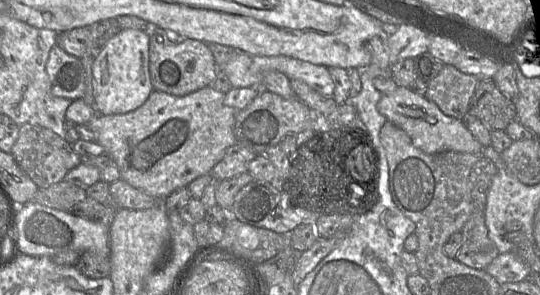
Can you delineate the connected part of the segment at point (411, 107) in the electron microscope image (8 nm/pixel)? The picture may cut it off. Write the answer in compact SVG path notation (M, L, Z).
M398 86L392 93L382 94L377 107L388 121L407 133L416 148L426 154L446 151L480 153L483 150L481 143L475 139L461 119L445 115L434 102L414 93L408 87Z

